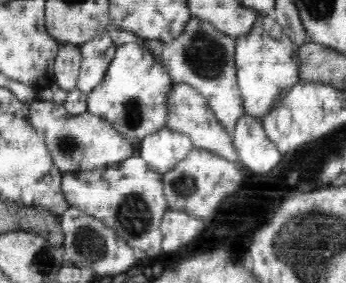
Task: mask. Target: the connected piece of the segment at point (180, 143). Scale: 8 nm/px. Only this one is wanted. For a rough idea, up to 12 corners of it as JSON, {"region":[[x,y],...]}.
{"region":[[166,125],[144,137],[139,155],[161,175],[194,148]]}

